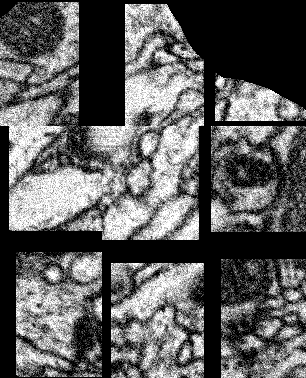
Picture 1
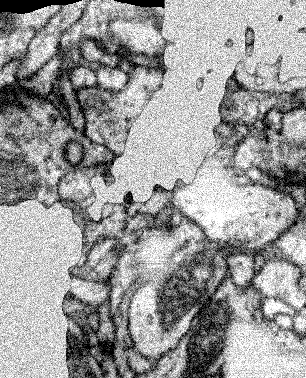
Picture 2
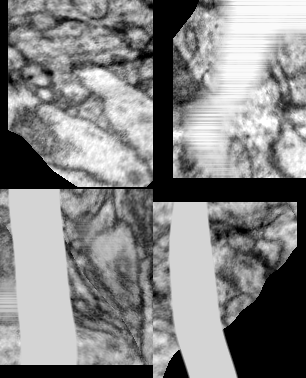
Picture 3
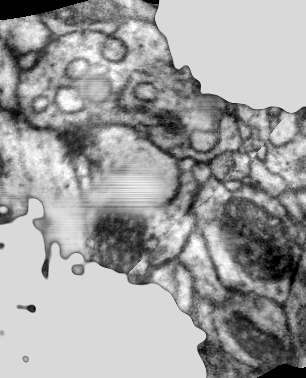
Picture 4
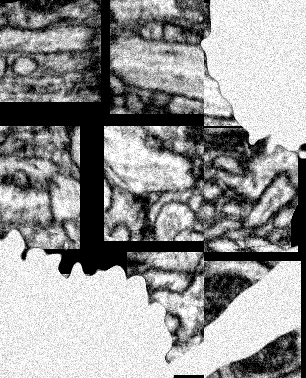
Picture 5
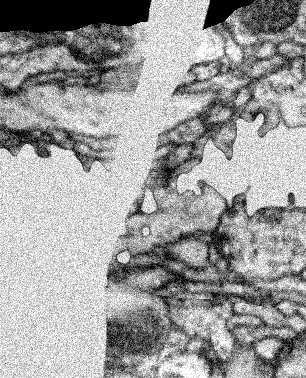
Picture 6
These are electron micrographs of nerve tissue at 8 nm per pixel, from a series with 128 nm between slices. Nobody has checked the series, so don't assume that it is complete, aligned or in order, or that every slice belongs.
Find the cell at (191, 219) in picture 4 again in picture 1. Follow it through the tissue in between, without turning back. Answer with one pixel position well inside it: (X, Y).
(138, 178)

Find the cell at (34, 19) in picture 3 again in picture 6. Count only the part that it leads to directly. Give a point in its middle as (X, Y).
(218, 116)

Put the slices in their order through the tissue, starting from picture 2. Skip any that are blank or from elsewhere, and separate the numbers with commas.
2, 3, 6, 5, 4, 1

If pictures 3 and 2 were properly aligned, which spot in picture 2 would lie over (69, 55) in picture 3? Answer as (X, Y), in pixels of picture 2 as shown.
(117, 112)

